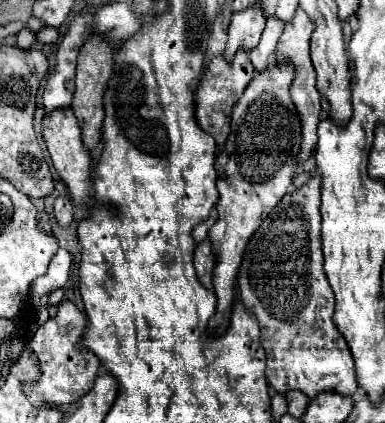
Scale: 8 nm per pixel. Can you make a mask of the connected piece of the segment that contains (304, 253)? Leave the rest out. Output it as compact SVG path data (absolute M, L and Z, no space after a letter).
M314 174L310 182L306 182L302 188L294 190L292 194L286 194L278 206L274 206L274 210L270 212L270 216L266 216L266 220L262 222L262 226L254 232L254 236L250 238L248 246L246 246L246 252L244 252L244 260L242 260L242 266L240 266L240 272L238 272L238 288L240 288L240 300L244 304L244 308L248 312L252 312L260 324L260 344L266 352L266 378L268 378L268 384L278 392L278 394L284 394L292 388L296 390L302 390L308 398L316 398L318 394L322 392L334 392L334 394L340 394L344 398L352 398L360 386L358 386L358 380L356 380L356 370L354 370L354 358L350 354L350 348L346 344L346 340L342 338L340 330L336 328L332 316L334 316L334 292L324 276L324 268L322 268L322 248L320 248L320 176Z

